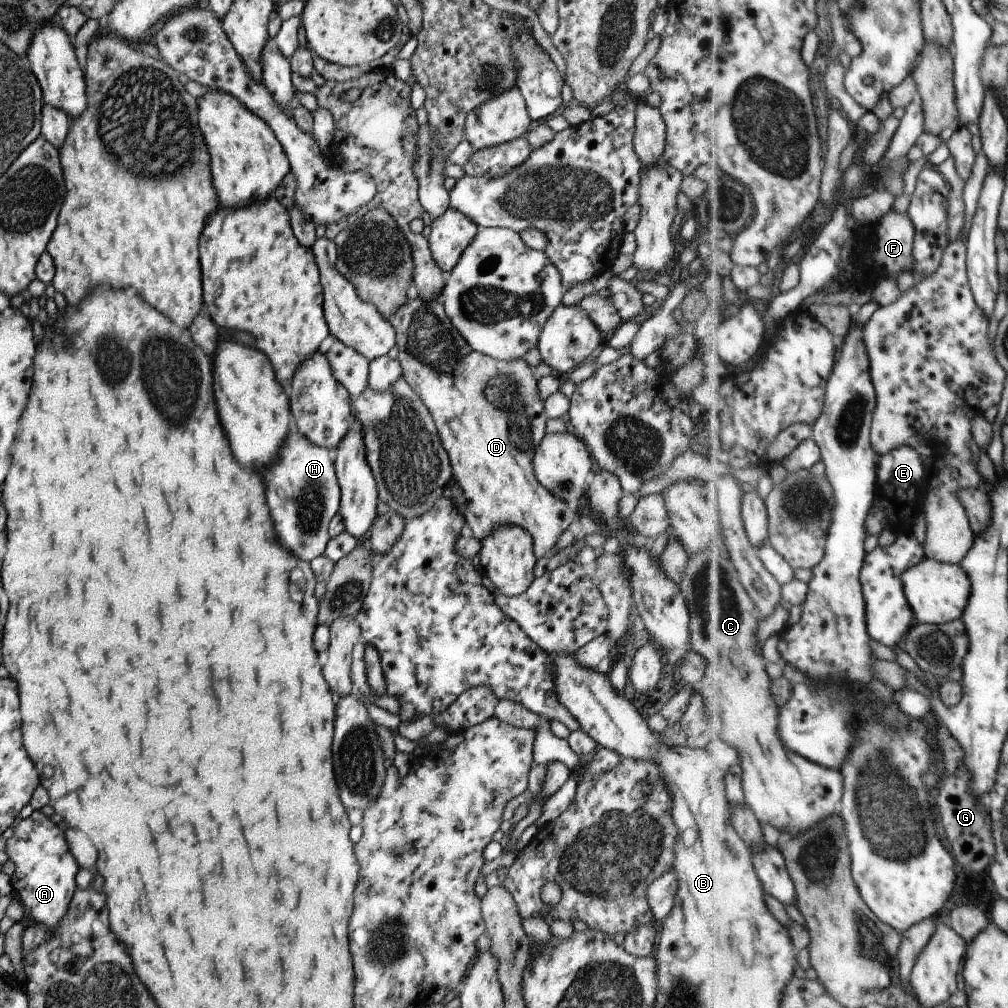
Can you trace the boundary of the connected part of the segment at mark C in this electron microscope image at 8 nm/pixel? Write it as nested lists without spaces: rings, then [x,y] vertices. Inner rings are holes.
[[[727,547],[706,548],[700,554],[690,554],[684,566],[679,589],[690,614],[690,648],[706,662],[706,672],[697,689],[705,701],[706,712],[715,726],[716,733],[727,743],[737,742],[738,752],[742,755],[741,769],[744,772],[748,804],[754,808],[763,825],[776,827],[782,835],[796,836],[818,826],[826,818],[840,811],[846,794],[846,776],[842,771],[822,766],[790,750],[782,740],[782,707],[774,696],[774,678],[770,676],[768,661],[762,654],[764,644],[758,638],[758,628],[762,620],[754,616],[758,604],[746,590],[731,551]]]

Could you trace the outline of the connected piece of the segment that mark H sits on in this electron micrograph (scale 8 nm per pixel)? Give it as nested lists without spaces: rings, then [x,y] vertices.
[[[295,429],[288,432],[284,442],[278,464],[266,470],[264,476],[268,508],[282,548],[300,560],[311,561],[326,550],[331,539],[329,522],[340,508],[341,490],[335,473],[336,451],[312,444]]]

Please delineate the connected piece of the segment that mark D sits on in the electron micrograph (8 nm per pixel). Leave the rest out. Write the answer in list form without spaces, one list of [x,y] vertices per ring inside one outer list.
[[[442,292],[430,302],[420,300],[420,294],[415,299],[408,298],[406,304],[400,306],[388,321],[395,330],[395,344],[399,351],[397,359],[404,380],[428,408],[440,442],[447,452],[453,476],[465,496],[467,532],[482,540],[504,524],[516,524],[530,532],[536,558],[545,557],[579,512],[572,512],[567,502],[552,496],[534,476],[532,458],[547,433],[547,416],[545,400],[540,398],[537,380],[532,375],[533,368],[524,358],[504,362],[476,352],[446,316]]]

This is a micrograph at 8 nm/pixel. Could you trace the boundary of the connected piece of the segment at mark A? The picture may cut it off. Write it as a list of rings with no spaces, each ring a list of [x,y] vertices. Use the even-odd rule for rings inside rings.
[[[34,811],[14,828],[14,834],[6,840],[5,846],[8,858],[16,865],[11,884],[24,906],[21,921],[25,926],[38,922],[49,934],[58,928],[64,918],[70,900],[78,888],[76,876],[82,869],[82,865],[70,852],[65,832],[60,830],[62,826],[64,824],[60,824],[56,818],[48,817],[42,811]]]

